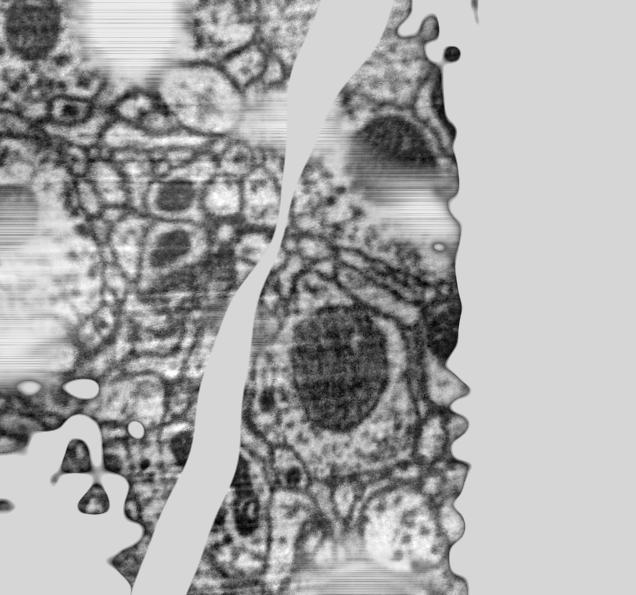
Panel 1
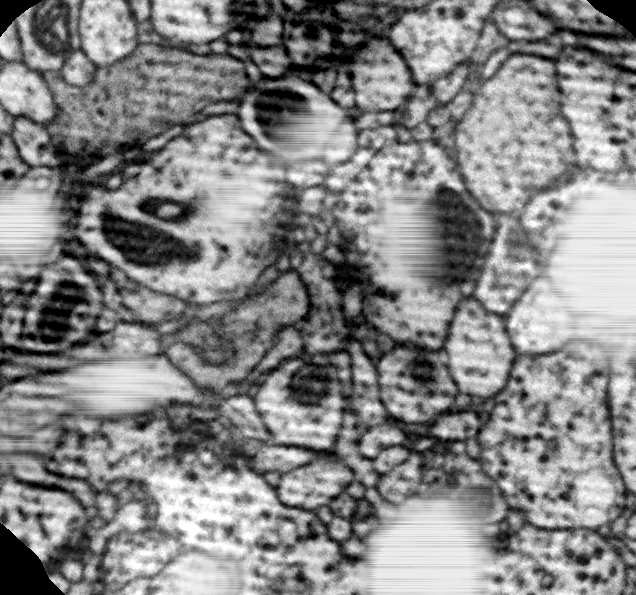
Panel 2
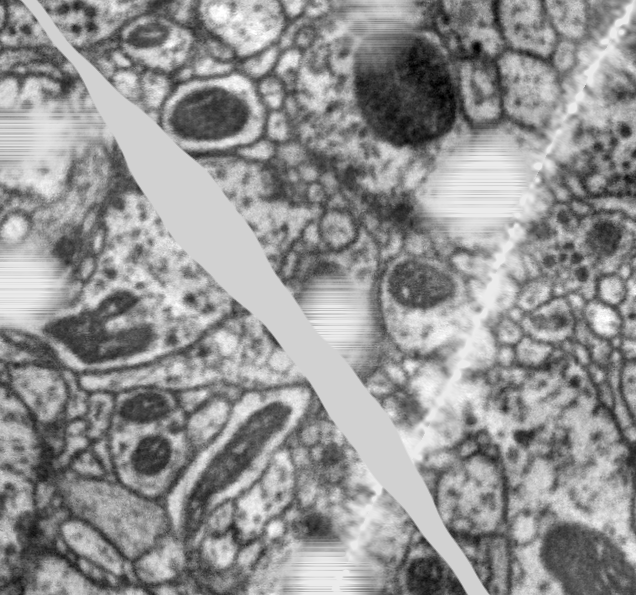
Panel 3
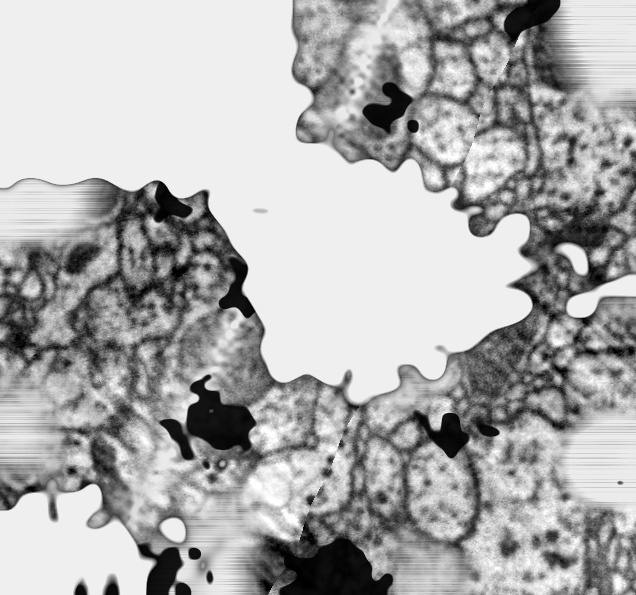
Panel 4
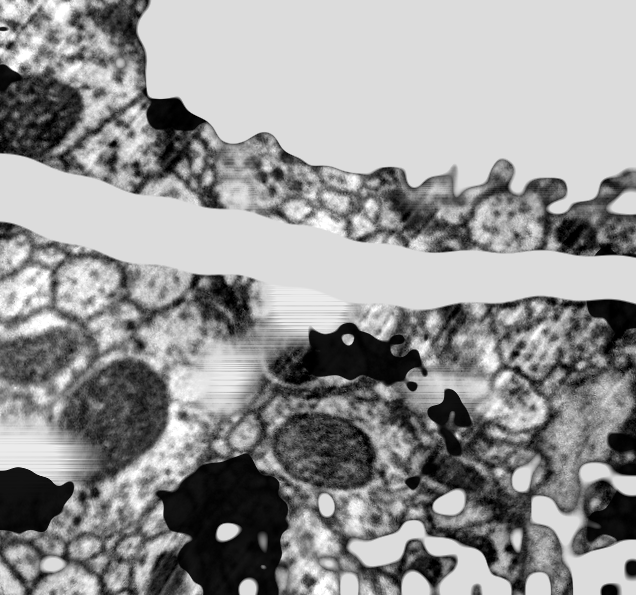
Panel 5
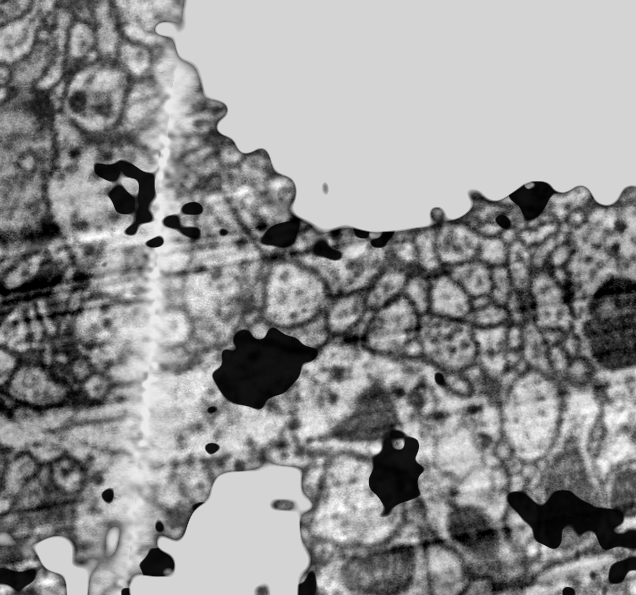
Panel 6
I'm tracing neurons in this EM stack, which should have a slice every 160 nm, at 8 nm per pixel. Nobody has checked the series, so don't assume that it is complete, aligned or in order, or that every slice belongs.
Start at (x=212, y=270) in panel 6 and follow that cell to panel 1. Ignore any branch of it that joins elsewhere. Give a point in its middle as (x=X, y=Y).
(x=367, y=293)

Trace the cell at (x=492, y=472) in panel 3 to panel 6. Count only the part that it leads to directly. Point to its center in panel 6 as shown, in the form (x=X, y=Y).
(x=360, y=505)

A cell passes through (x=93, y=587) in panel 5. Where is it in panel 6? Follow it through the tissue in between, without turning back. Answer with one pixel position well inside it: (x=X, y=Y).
(x=146, y=7)

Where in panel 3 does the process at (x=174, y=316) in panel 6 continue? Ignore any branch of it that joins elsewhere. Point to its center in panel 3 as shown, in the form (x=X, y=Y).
(x=203, y=426)

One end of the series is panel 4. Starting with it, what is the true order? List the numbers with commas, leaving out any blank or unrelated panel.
4, 1, 5, 3, 2, 6

